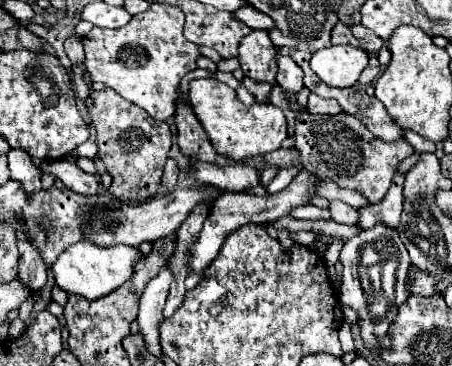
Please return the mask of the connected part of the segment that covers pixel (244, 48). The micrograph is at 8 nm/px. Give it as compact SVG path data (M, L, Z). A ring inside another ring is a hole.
M254 30L240 40L240 68L244 74L256 82L276 82L276 50L268 32Z

